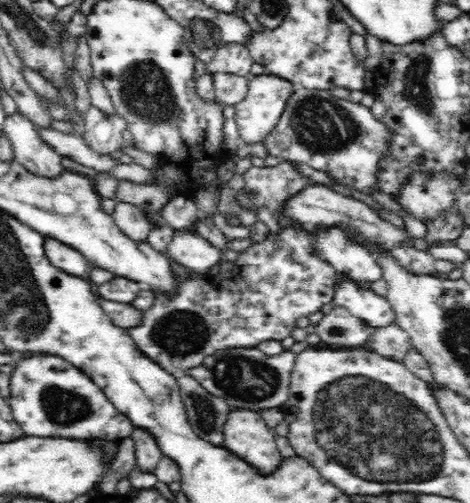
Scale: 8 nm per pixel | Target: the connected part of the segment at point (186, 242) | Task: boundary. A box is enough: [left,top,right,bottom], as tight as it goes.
[167,228,220,271]

